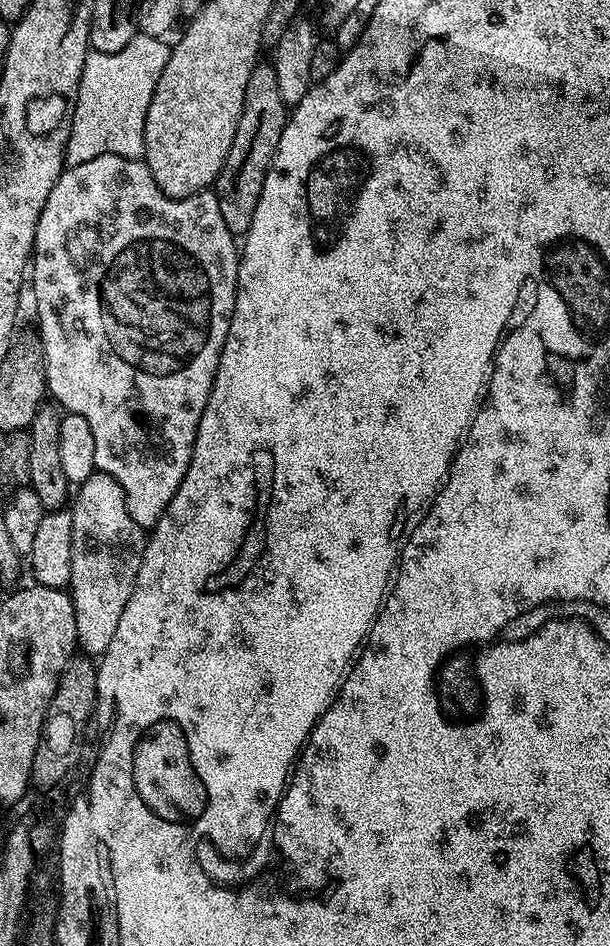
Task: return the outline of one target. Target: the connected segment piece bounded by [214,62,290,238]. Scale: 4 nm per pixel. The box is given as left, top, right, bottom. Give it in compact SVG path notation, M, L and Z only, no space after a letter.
M257 63L250 74L250 82L246 82L246 98L236 123L230 154L226 154L226 162L214 185L218 210L222 210L222 222L226 222L226 230L230 230L233 237L243 238L250 230L266 174L276 156L278 142L282 138L282 130L288 125L289 115L289 105L285 104L282 94L278 94L276 71L272 69L271 63Z

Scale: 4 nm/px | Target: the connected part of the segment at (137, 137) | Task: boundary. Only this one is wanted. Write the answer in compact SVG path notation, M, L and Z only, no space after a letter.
M136 34L124 48L100 50L86 60L64 151L67 167L90 162L90 158L102 154L118 154L131 160L143 157L146 110L150 110L150 98L170 51L164 43L158 36Z

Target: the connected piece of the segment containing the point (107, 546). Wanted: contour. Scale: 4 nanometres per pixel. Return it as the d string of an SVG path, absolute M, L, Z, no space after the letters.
M101 470L93 471L92 476L86 478L84 483L79 485L77 494L75 493L74 502L76 498L76 505L71 505L70 511L72 513L72 529L74 530L74 538L72 539L72 582L70 585L70 595L72 598L72 605L74 606L74 622L76 623L76 642L81 653L87 654L92 658L99 658L103 656L106 646L110 646L110 642L114 639L114 630L118 630L118 618L122 618L122 610L126 610L126 602L130 602L130 594L136 585L138 578L138 570L142 566L142 554L144 553L144 546L146 543L145 529L140 527L138 522L134 522L134 518L130 514L130 510L126 506L126 498L124 497L124 487L116 480L115 475L108 476Z

